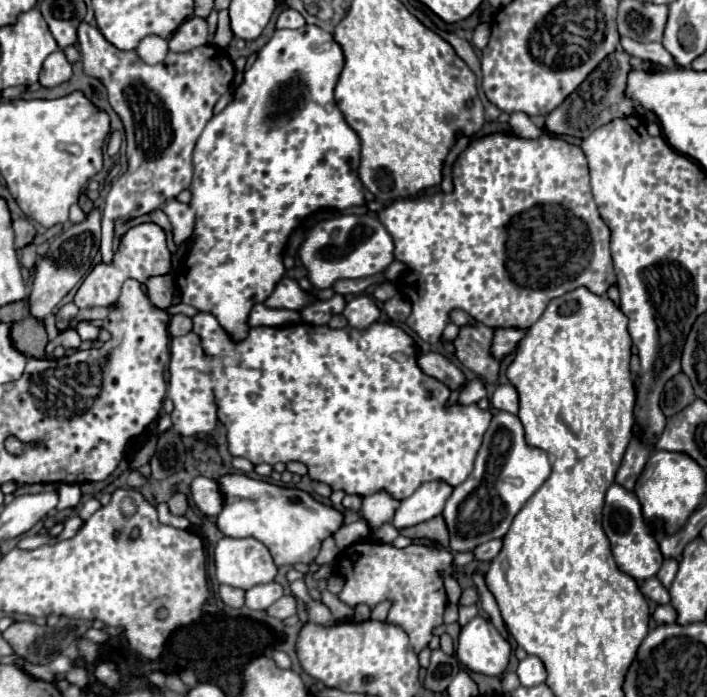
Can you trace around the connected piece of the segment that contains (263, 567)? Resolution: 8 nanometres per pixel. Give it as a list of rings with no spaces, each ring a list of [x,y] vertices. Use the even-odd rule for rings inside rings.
[[[253,537],[219,539],[215,545],[215,571],[219,583],[239,589],[269,583],[277,575],[269,549]]]

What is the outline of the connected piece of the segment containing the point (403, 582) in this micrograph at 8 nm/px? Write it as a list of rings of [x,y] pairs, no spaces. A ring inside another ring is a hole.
[[[361,541],[355,545],[355,553],[345,553],[345,557],[339,561],[341,575],[345,577],[345,587],[339,593],[339,599],[349,607],[357,607],[359,603],[375,607],[377,603],[391,599],[393,607],[387,623],[403,627],[415,651],[419,653],[431,641],[433,627],[443,623],[447,595],[437,571],[451,573],[451,557],[453,555],[447,549],[425,547],[417,543],[405,549],[395,549],[391,545]]]

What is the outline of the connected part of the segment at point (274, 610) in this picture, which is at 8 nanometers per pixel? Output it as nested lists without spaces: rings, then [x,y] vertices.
[[[281,597],[269,609],[265,609],[265,613],[269,613],[269,617],[277,617],[277,619],[285,619],[289,615],[295,615],[295,611],[297,611],[295,597]]]

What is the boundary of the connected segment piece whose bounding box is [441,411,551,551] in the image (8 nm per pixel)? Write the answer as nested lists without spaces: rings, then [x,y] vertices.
[[[495,411],[493,421],[485,433],[483,445],[477,453],[473,473],[467,477],[467,481],[453,489],[441,513],[451,535],[449,549],[473,551],[475,547],[491,539],[503,537],[517,511],[545,483],[549,473],[551,465],[547,453],[525,443],[523,425],[519,417],[505,411]]]

